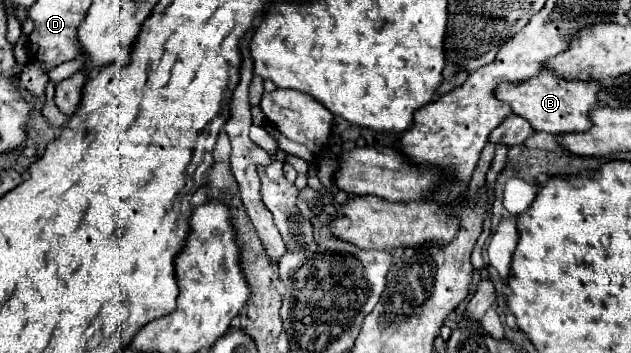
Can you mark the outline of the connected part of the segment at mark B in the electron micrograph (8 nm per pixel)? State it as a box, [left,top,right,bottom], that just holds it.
[494,72,602,134]

